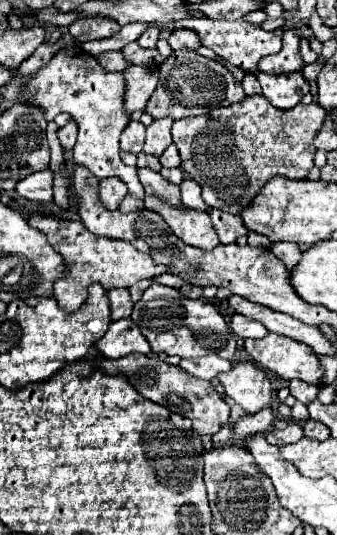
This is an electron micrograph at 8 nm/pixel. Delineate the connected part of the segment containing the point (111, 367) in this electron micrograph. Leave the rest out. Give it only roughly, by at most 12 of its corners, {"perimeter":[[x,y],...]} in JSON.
{"perimeter":[[132,353],[98,369],[126,375],[146,399],[194,421],[198,435],[228,423],[210,381]]}

